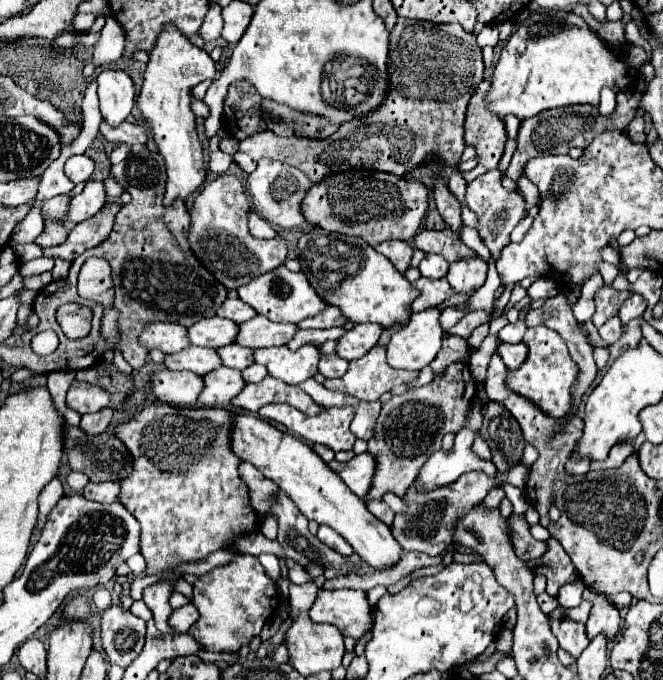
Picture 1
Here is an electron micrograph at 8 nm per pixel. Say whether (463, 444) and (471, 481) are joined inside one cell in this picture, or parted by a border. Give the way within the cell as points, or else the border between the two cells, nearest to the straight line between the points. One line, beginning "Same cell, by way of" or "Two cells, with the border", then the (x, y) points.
Two cells, with the border (445, 487), (449, 487), (450, 484), (456, 482), (462, 474), (474, 471), (475, 469), (484, 470), (491, 477), (497, 476), (497, 470)

